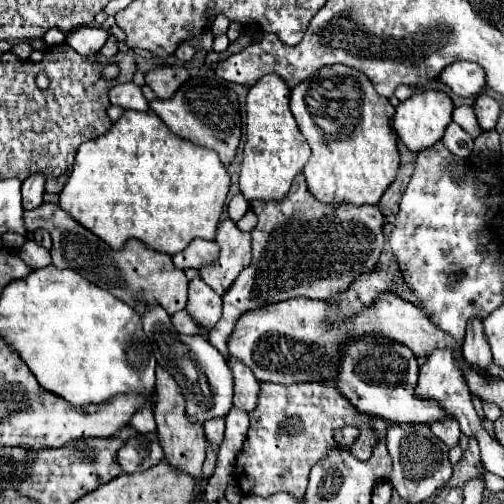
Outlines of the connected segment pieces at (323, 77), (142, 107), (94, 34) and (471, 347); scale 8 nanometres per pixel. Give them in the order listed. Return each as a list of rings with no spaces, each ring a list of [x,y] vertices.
[[[344,65],[322,67],[316,75],[312,75],[310,79],[302,81],[292,89],[290,111],[298,123],[300,133],[306,137],[308,145],[312,147],[312,157],[304,167],[308,191],[322,203],[330,205],[340,205],[340,203],[376,205],[386,187],[396,177],[400,155],[396,147],[398,137],[392,127],[394,107],[388,103],[386,97],[376,93],[370,79]]]
[[[118,83],[110,91],[110,103],[118,105],[122,109],[136,109],[136,111],[148,111],[148,101],[144,99],[138,85],[130,83]]]
[[[82,27],[70,33],[66,37],[66,43],[72,49],[76,49],[80,55],[92,55],[104,47],[106,39],[108,39],[108,33],[102,27]]]
[[[474,319],[472,327],[468,327],[468,331],[466,331],[462,355],[468,365],[480,369],[482,373],[488,373],[488,369],[492,365],[492,353],[490,353],[486,339],[484,339],[484,329],[482,329],[480,319]]]

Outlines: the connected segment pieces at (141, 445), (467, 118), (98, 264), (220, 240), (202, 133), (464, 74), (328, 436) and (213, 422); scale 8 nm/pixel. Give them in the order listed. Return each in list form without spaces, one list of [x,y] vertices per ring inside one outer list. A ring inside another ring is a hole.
[[[156,433],[130,437],[118,451],[118,463],[124,473],[136,473],[150,469],[164,457]]]
[[[460,105],[460,107],[456,107],[454,109],[454,121],[464,129],[464,131],[468,131],[474,139],[482,133],[482,129],[480,129],[480,125],[478,125],[478,119],[476,119],[476,115],[474,115],[474,107],[472,105]]]
[[[42,203],[32,211],[24,211],[24,223],[30,233],[46,229],[52,235],[52,263],[58,269],[74,269],[80,275],[86,275],[88,281],[108,289],[114,297],[136,309],[138,315],[142,315],[152,303],[162,305],[170,315],[186,307],[186,275],[182,269],[174,267],[170,255],[156,253],[136,239],[128,239],[118,251],[110,249],[100,237],[82,227],[70,213],[54,203]]]
[[[226,219],[218,225],[214,241],[220,247],[218,259],[210,265],[202,265],[200,277],[204,277],[218,295],[224,295],[236,275],[250,263],[250,233],[240,231],[234,221]]]
[[[192,77],[170,99],[150,101],[150,109],[178,137],[218,151],[224,165],[230,165],[230,161],[234,159],[238,143],[240,143],[242,117],[240,117],[240,107],[238,107],[238,95],[232,89],[232,83],[220,77]]]
[[[456,61],[452,67],[444,69],[440,81],[460,97],[474,97],[480,95],[486,87],[486,73],[478,63]]]
[[[260,383],[258,407],[250,415],[248,439],[236,455],[234,467],[234,477],[242,493],[268,497],[278,491],[288,491],[302,499],[312,465],[328,455],[328,451],[334,447],[334,431],[346,425],[356,425],[360,431],[354,443],[356,459],[368,461],[372,447],[376,445],[376,433],[370,429],[370,415],[360,413],[334,383],[296,383],[292,387]],[[262,389],[270,391],[262,393]],[[318,389],[328,389],[328,397]]]
[[[216,417],[216,419],[208,419],[208,421],[204,421],[206,439],[208,439],[212,445],[220,445],[222,439],[224,439],[224,427],[226,427],[224,417]]]

